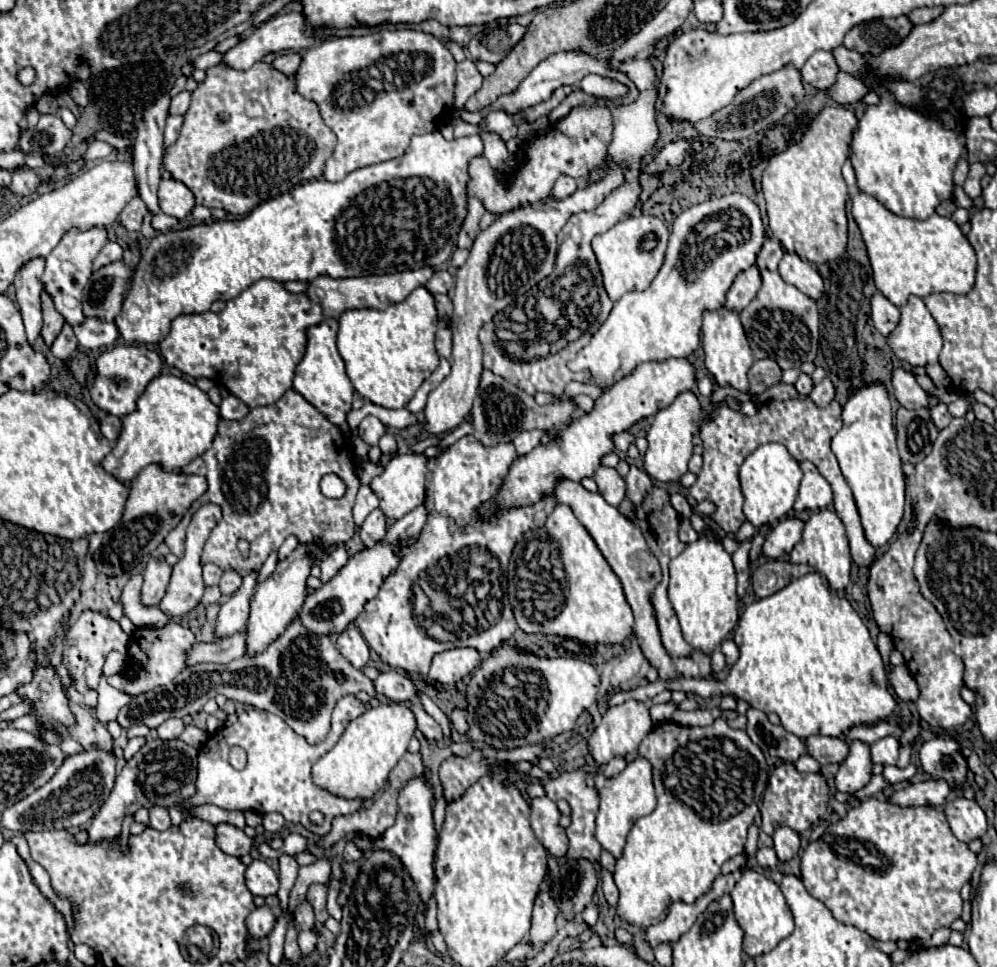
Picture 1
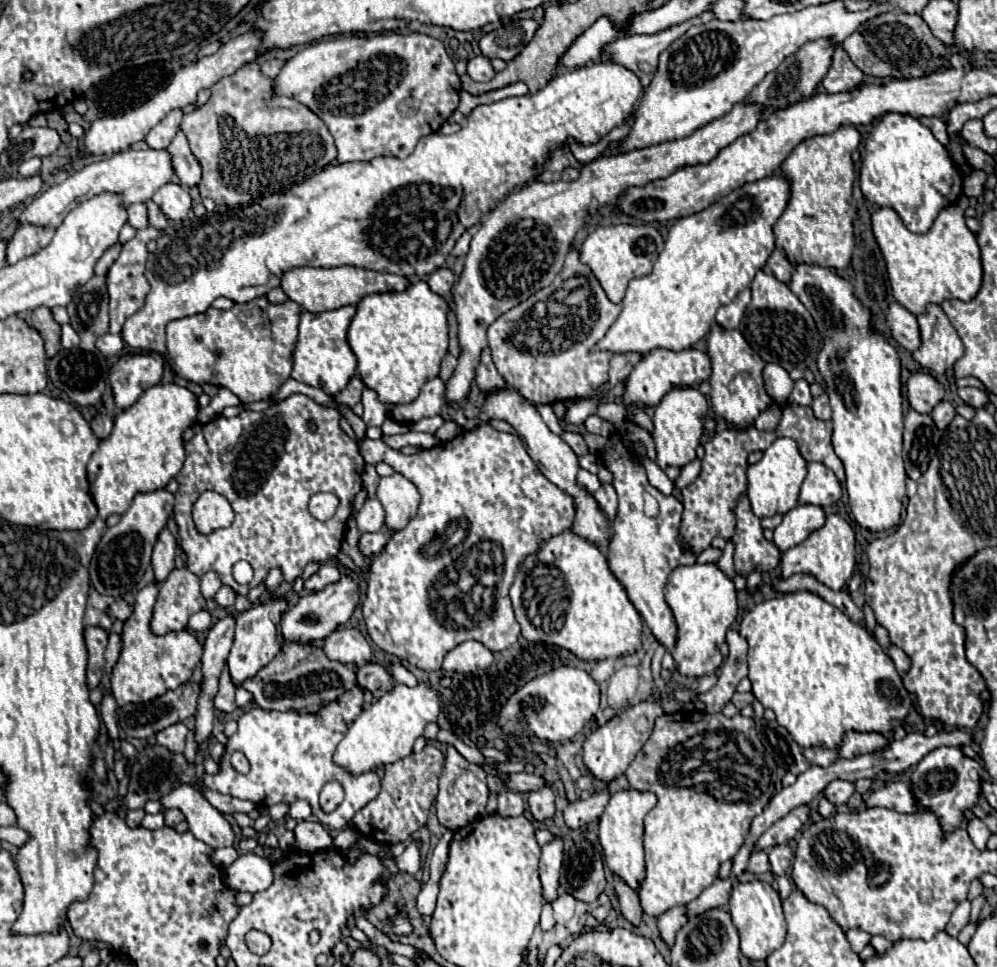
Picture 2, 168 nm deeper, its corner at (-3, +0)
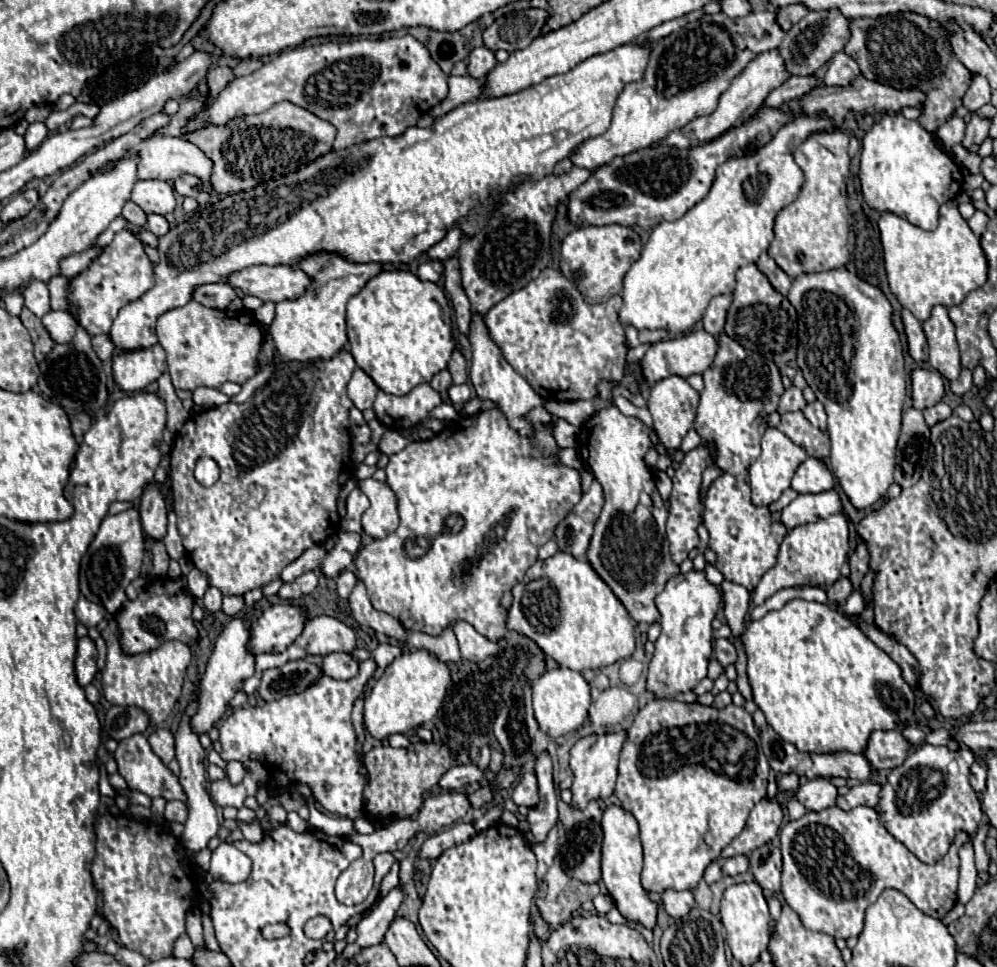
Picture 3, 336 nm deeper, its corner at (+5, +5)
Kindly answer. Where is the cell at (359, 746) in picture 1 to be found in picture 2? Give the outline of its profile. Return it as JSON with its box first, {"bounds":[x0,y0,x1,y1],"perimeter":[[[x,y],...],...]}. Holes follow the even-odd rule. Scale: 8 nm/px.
{"bounds":[334,682,440,774],"perimeter":[[[418,682],[414,688],[404,684],[394,684],[378,702],[362,710],[354,720],[348,734],[340,742],[334,760],[350,770],[352,774],[362,774],[384,764],[398,762],[412,754],[416,738],[422,736],[426,724],[436,722],[440,714],[440,694],[428,682]]]}

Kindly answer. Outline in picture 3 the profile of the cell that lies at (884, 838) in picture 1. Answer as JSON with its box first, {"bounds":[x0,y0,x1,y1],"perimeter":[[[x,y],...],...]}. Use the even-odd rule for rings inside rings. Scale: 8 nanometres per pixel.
{"bounds":[780,807,968,939],"perimeter":[[[830,807],[810,811],[796,821],[788,821],[780,831],[782,841],[782,895],[798,913],[804,927],[824,931],[836,939],[858,937],[862,933],[866,909],[884,889],[904,893],[922,913],[944,919],[956,905],[958,887],[958,849],[968,839],[966,833],[954,837],[944,859],[926,865],[914,857],[906,845],[890,837],[878,811],[854,807],[850,811]]]}

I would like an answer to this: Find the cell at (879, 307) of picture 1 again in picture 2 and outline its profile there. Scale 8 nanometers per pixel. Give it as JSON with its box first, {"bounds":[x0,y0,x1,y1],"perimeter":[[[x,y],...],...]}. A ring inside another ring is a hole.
{"bounds":[888,302,922,352],"perimeter":[[[892,302],[888,308],[888,326],[892,330],[892,336],[908,350],[914,352],[920,348],[922,340],[920,340],[920,328],[918,328],[918,320],[916,316],[912,316],[912,312],[908,312],[904,306],[900,306],[898,302]]]}

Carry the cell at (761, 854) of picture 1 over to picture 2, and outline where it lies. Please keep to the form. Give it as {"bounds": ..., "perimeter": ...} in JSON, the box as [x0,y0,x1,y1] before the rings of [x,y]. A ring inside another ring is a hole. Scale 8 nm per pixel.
{"bounds":[746,852,770,874],"perimeter":[[[754,852],[748,860],[748,868],[746,872],[752,872],[752,874],[764,874],[770,870],[770,862],[768,862],[768,854],[766,852]]]}

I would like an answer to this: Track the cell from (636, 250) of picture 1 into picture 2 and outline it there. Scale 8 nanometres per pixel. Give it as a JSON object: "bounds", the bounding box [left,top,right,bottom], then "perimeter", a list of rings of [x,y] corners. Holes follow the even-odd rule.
{"bounds":[580,224,664,302],"perimeter":[[[618,224],[596,228],[580,246],[580,262],[590,266],[592,274],[598,278],[606,296],[612,302],[622,302],[630,278],[650,274],[658,254],[662,252],[664,240],[660,232],[650,224]]]}

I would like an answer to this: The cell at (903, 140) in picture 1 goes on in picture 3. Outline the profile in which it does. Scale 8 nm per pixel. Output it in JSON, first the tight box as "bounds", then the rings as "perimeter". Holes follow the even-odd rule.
{"bounds":[858,113,964,229],"perimeter":[[[902,113],[884,115],[866,131],[858,177],[864,201],[872,209],[880,213],[890,211],[922,229],[938,225],[938,207],[954,199],[964,181],[960,167],[938,149],[934,133],[922,129],[918,121],[906,119]]]}

